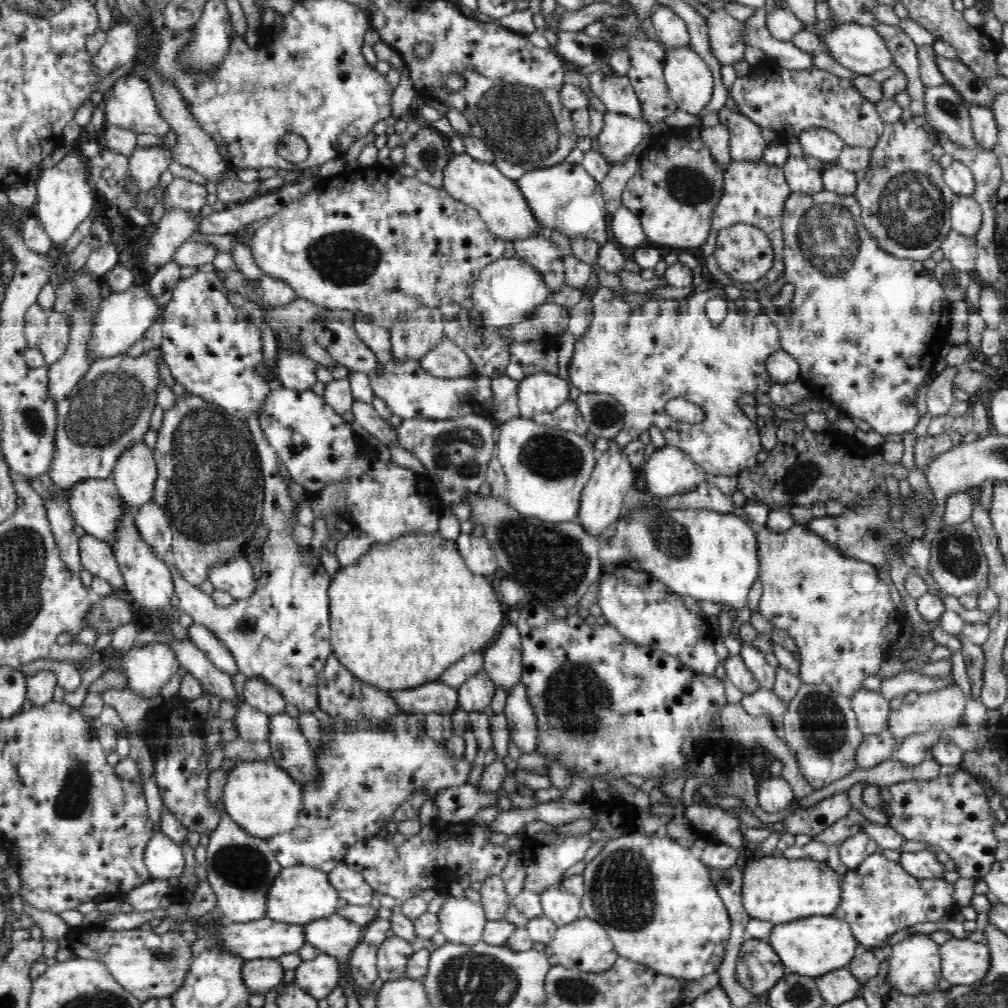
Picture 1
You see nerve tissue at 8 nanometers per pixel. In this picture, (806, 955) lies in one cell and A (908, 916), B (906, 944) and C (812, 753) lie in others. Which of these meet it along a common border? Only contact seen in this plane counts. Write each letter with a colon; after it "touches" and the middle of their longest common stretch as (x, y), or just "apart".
A: touches (848, 925)
B: apart
C: apart

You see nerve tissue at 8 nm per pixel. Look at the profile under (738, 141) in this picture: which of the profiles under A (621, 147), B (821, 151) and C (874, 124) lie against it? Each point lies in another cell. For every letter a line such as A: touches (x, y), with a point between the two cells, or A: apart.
A: apart
B: apart
C: touches (751, 119)

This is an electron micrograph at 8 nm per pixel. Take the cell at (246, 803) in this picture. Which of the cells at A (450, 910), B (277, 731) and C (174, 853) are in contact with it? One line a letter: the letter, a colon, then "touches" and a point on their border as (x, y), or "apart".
A: apart
B: touches (285, 771)
C: apart

